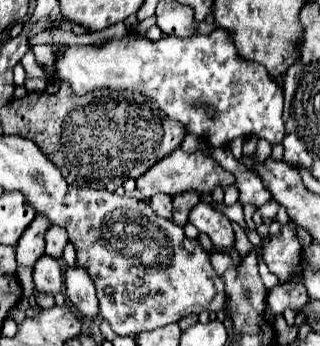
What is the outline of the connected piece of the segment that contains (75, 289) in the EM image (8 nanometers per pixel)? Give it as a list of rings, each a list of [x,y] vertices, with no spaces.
[[[67,267],[65,269],[65,287],[67,287],[67,297],[73,303],[73,307],[85,315],[85,317],[95,317],[99,313],[99,301],[95,295],[93,281],[85,273],[85,269]]]

